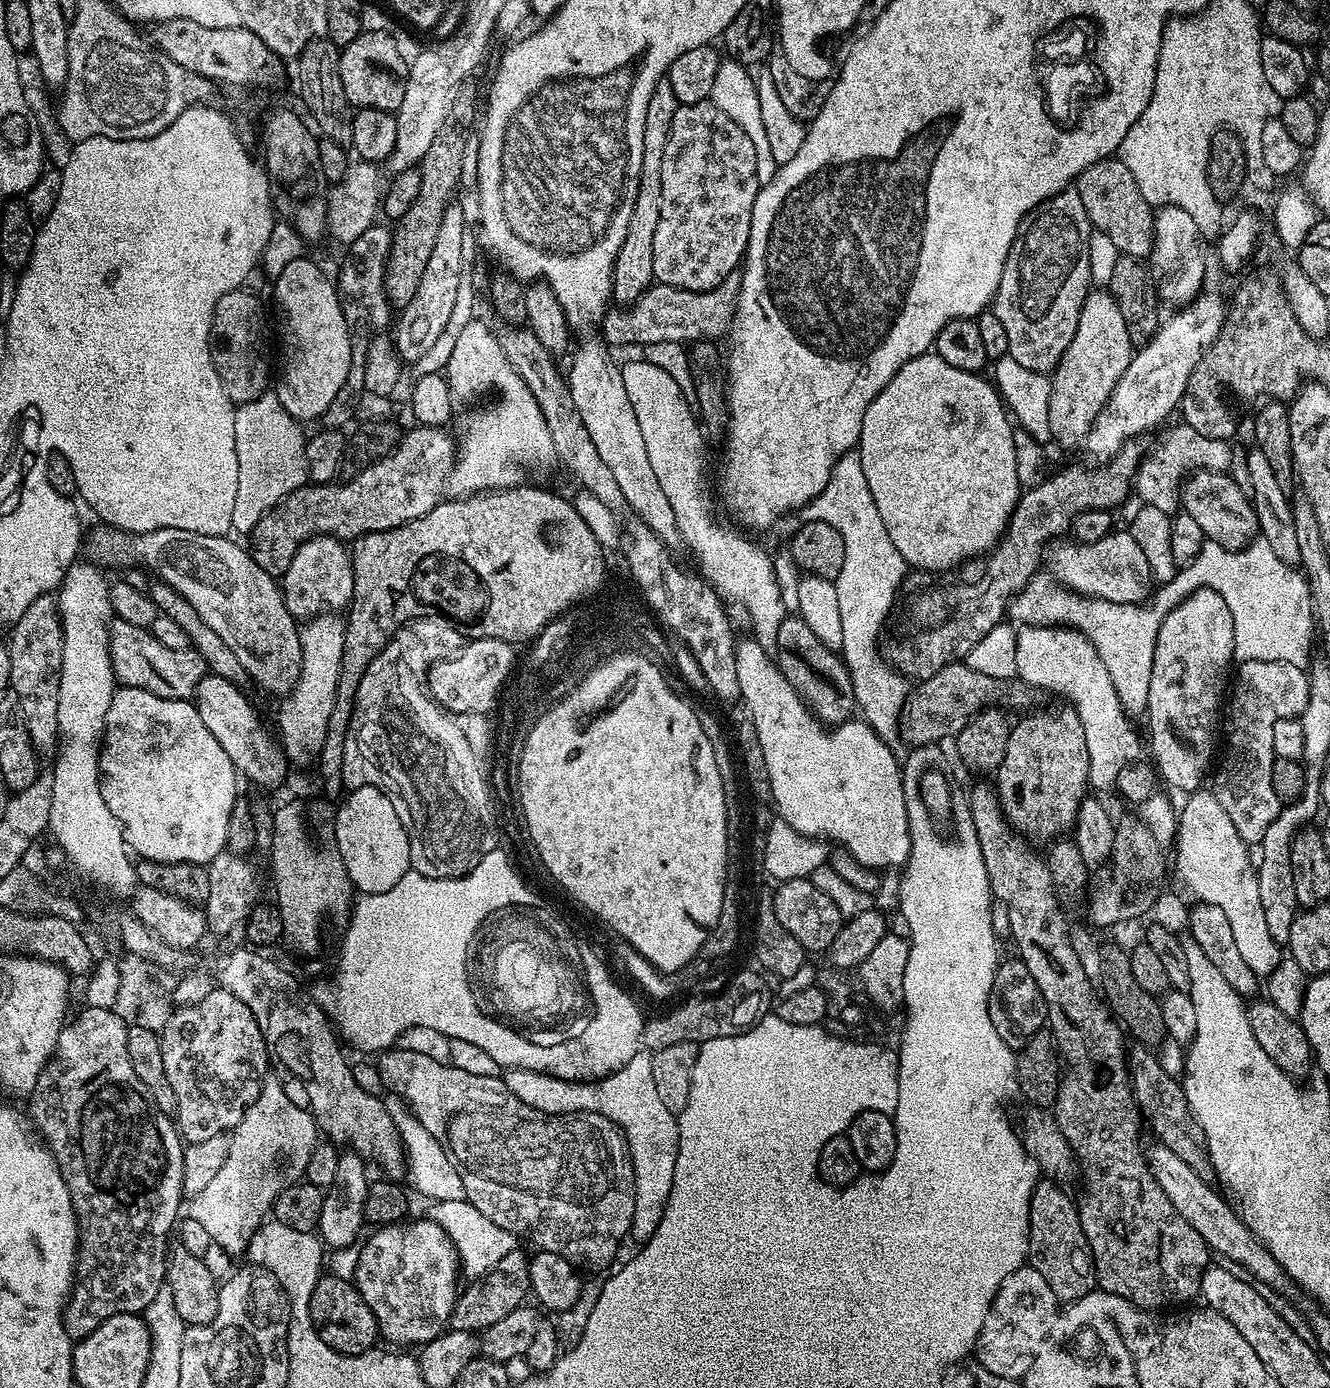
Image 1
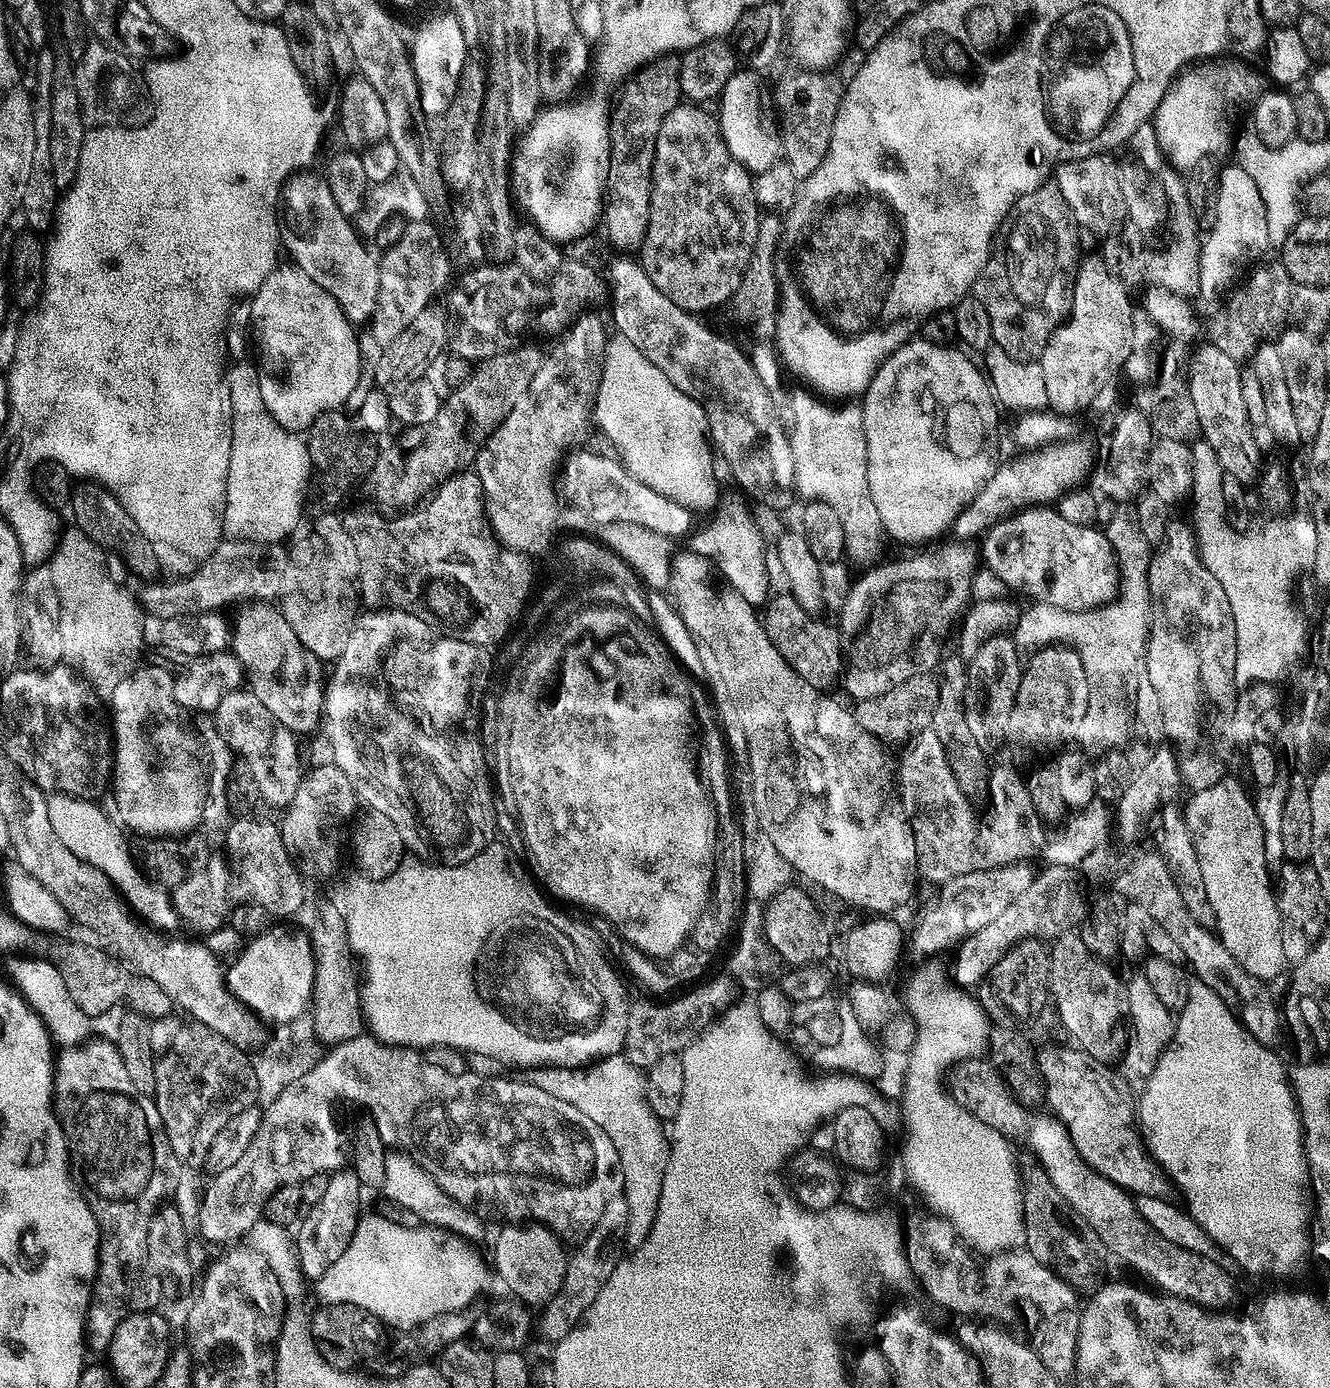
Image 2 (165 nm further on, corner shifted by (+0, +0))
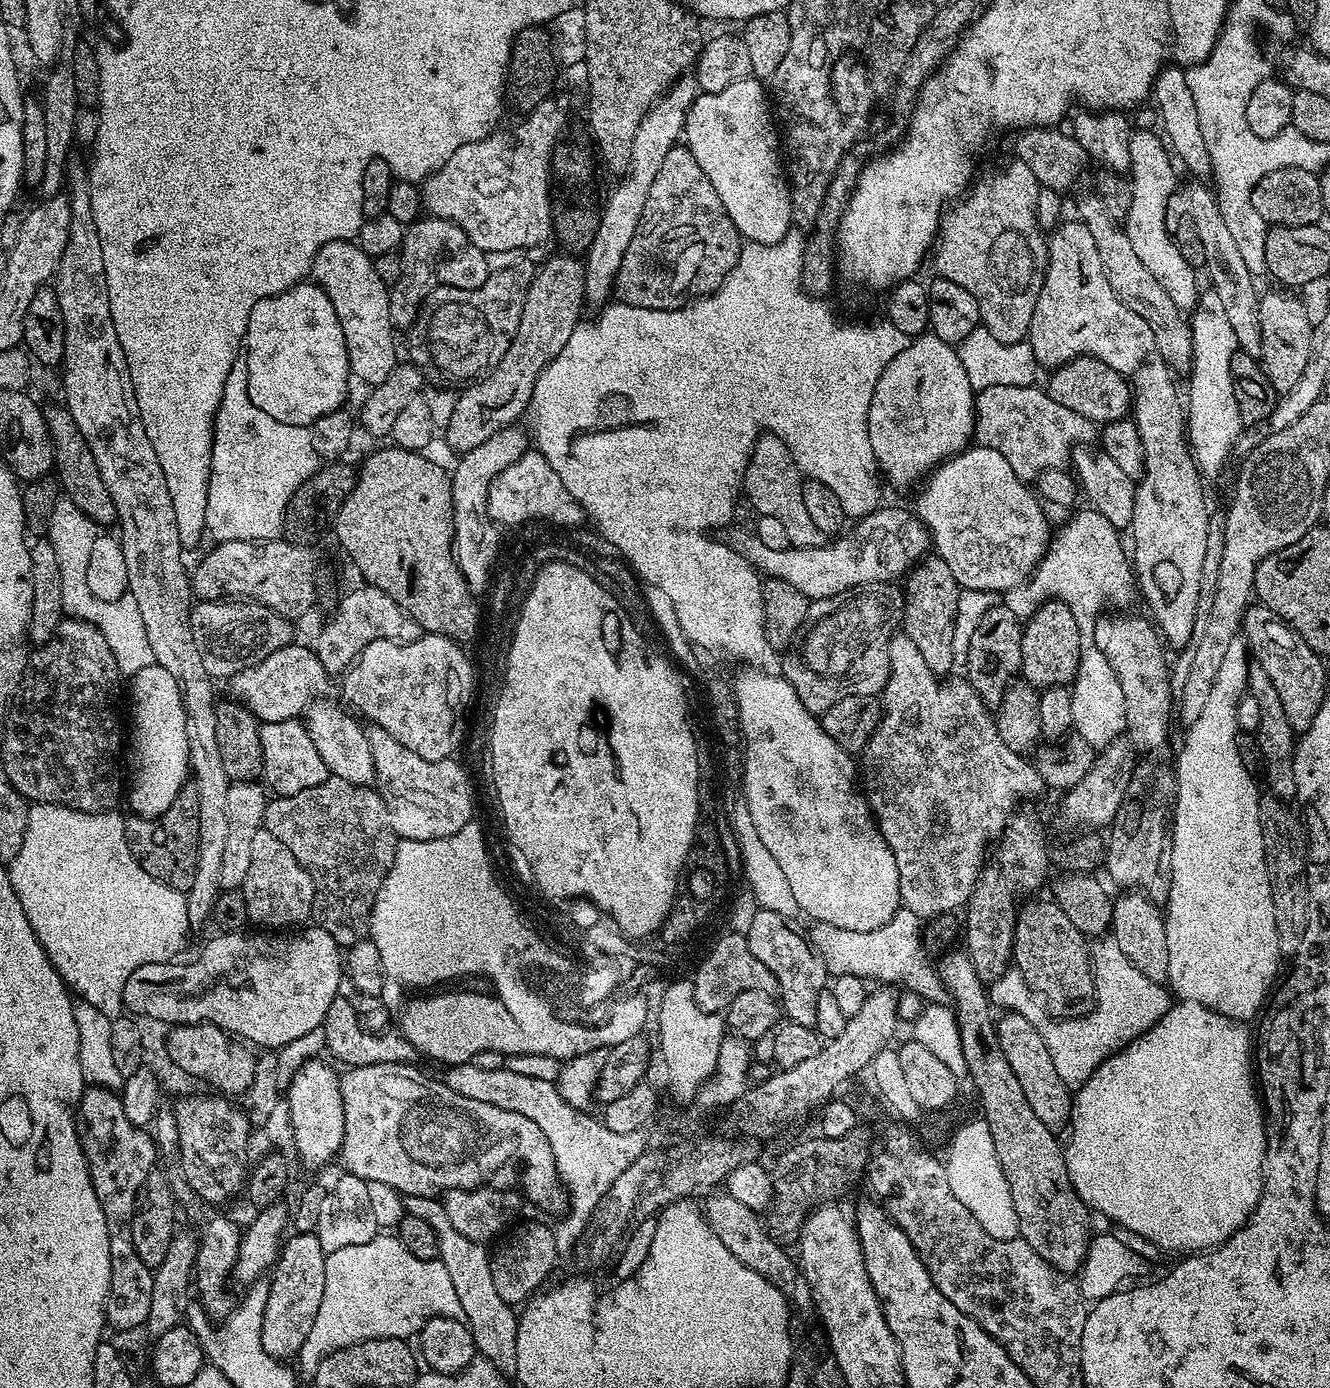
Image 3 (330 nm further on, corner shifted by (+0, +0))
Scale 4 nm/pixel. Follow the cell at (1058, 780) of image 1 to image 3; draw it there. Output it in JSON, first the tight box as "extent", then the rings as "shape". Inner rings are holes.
{"extent":[1022,600,1080,690],"shape":[[[1046,600],[1022,628],[1022,662],[1027,672],[1026,682],[1037,690],[1068,686],[1075,681],[1079,668],[1080,623],[1074,618],[1070,606],[1061,600]]]}

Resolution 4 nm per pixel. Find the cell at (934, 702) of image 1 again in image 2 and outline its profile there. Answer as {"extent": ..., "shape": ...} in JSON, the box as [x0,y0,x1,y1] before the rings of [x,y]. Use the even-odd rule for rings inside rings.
{"extent":[854,674,939,748],"shape":[[[925,674],[916,676],[910,682],[903,683],[902,686],[895,687],[884,695],[859,701],[854,711],[859,725],[876,740],[885,747],[900,748],[931,729],[939,697],[939,681],[933,675]]]}

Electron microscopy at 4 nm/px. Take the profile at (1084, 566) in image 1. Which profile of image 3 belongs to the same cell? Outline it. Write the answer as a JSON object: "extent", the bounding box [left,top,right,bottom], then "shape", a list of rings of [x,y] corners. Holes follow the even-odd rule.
{"extent":[915,446,1054,594],"shape":[[[969,446],[936,465],[924,486],[915,515],[927,525],[935,555],[950,566],[961,589],[1003,594],[1035,572],[1054,532],[1048,529],[1045,505],[998,450]]]}

